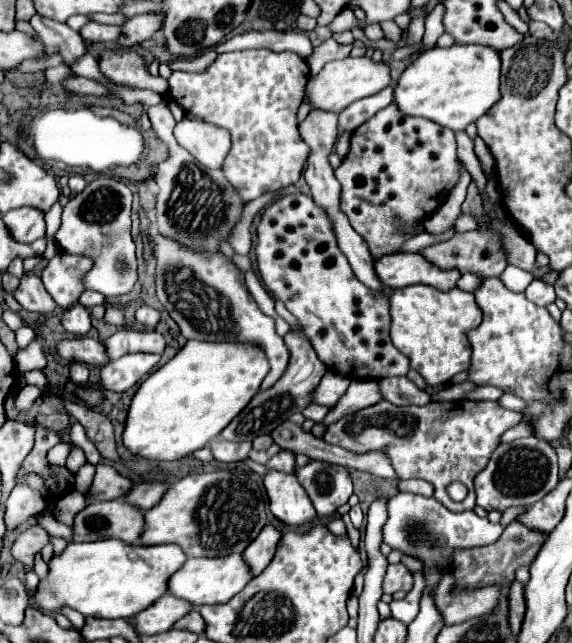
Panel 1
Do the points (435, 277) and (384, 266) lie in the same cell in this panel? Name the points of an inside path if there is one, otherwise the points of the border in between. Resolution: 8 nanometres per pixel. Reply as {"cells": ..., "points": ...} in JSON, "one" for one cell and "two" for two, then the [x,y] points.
{"cells":"one","points":[[428,278],[422,267]]}

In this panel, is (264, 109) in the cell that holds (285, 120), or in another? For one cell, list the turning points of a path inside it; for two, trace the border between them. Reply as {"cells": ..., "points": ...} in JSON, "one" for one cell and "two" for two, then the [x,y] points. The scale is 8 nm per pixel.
{"cells":"one","points":[[274,117]]}

